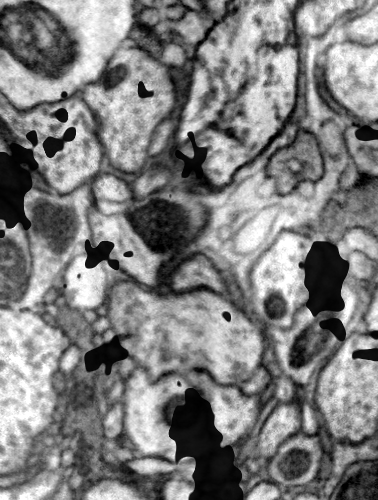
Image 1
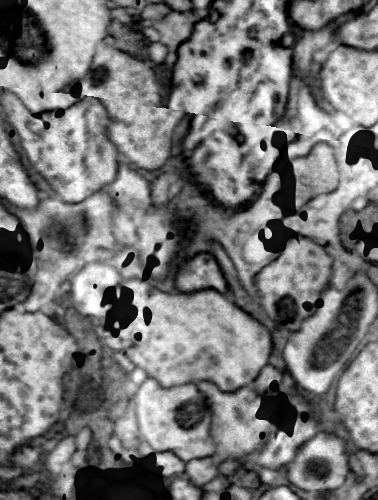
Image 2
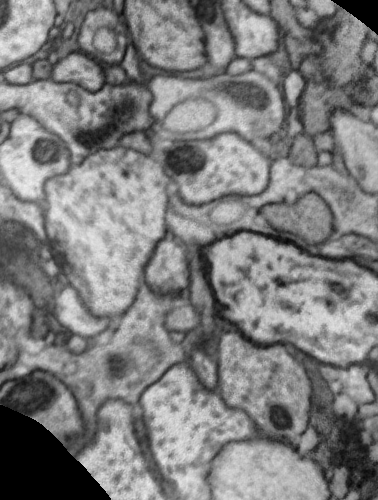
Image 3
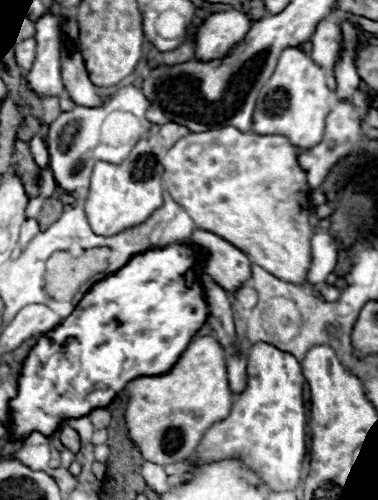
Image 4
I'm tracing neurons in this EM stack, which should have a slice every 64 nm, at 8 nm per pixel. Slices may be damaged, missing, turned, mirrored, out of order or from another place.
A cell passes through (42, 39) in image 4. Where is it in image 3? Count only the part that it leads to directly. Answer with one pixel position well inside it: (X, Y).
(256, 35)

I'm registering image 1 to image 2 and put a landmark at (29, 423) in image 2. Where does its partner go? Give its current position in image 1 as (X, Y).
(22, 423)

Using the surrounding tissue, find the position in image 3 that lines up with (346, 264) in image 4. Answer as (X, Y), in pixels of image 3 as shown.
(46, 331)

